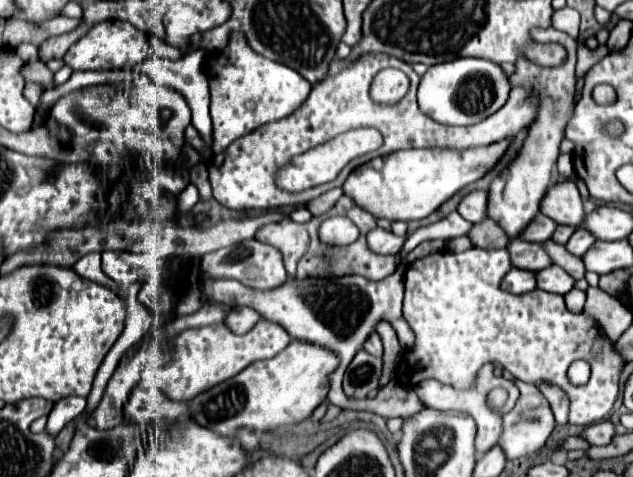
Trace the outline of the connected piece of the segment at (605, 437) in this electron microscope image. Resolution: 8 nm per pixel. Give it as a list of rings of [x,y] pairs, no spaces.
[[[609,420],[607,422],[599,422],[599,424],[591,424],[589,428],[585,428],[581,432],[581,436],[585,436],[595,446],[605,446],[605,444],[609,444],[613,440],[615,426]]]

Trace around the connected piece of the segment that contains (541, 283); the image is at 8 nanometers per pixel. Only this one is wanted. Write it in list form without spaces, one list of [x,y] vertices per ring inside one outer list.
[[[559,266],[545,268],[545,272],[537,272],[537,288],[545,290],[545,292],[553,292],[553,294],[565,296],[567,292],[571,292],[575,288],[575,278],[569,276]]]

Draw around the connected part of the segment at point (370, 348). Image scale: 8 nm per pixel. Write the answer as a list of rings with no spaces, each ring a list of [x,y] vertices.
[[[373,332],[373,336],[365,342],[365,346],[363,346],[371,356],[375,356],[375,358],[381,358],[383,356],[383,344],[381,344],[381,338],[377,336],[377,332]]]

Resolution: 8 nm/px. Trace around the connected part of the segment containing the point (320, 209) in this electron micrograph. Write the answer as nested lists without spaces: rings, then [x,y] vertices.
[[[333,188],[333,190],[321,194],[319,198],[311,200],[311,202],[307,204],[307,208],[309,208],[309,212],[311,212],[313,216],[323,214],[323,212],[327,212],[327,210],[329,210],[341,196],[343,196],[343,190],[341,190],[341,188]]]

